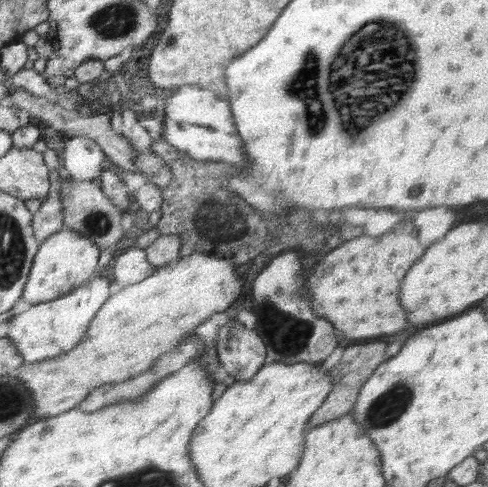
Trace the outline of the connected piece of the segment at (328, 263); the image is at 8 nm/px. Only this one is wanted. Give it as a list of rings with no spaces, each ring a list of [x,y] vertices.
[[[405,216],[402,224],[403,229],[389,231],[381,237],[357,237],[357,239],[333,249],[331,253],[323,256],[321,263],[307,277],[305,287],[311,293],[313,313],[317,311],[319,317],[331,321],[337,329],[341,329],[347,335],[347,339],[371,339],[379,337],[379,335],[391,335],[391,333],[397,333],[403,327],[407,327],[407,313],[399,305],[399,285],[408,269],[427,251],[425,245],[428,244],[411,225],[411,216]]]

